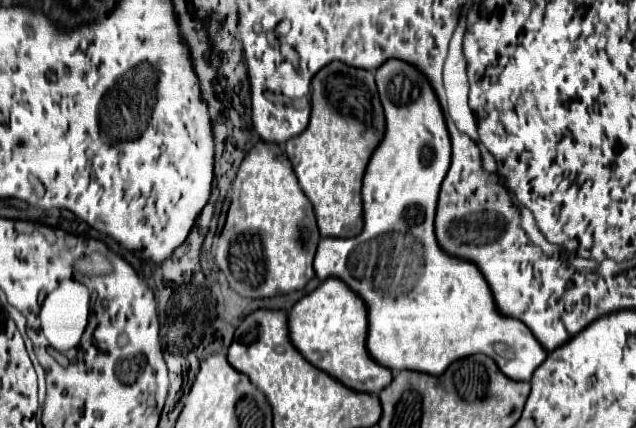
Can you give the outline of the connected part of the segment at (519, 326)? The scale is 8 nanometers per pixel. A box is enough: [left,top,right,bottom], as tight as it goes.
[314,68,548,382]

